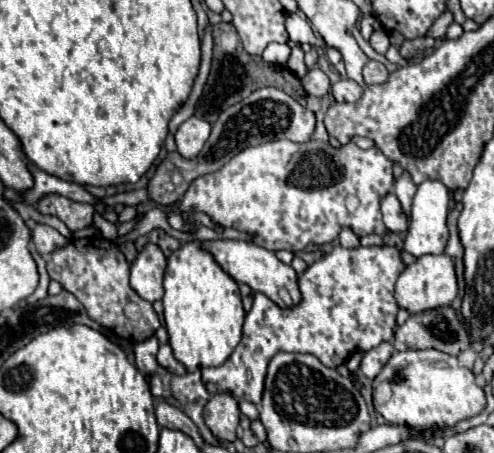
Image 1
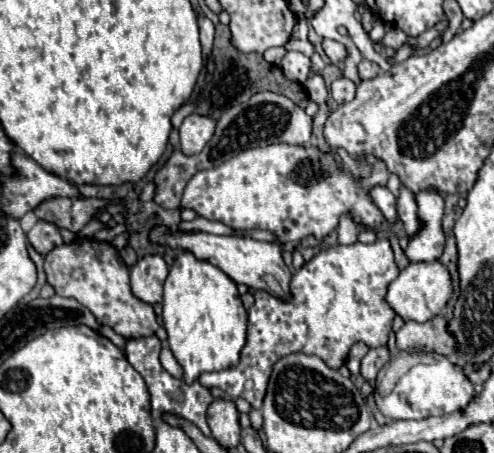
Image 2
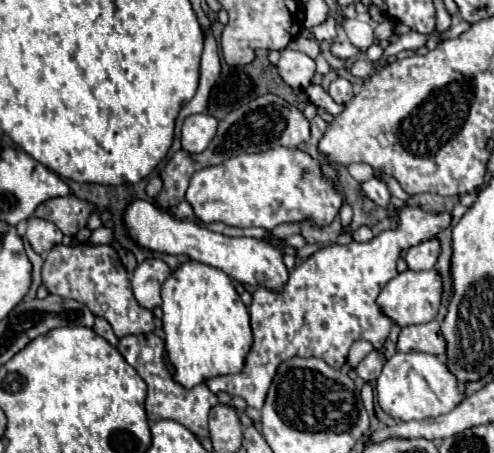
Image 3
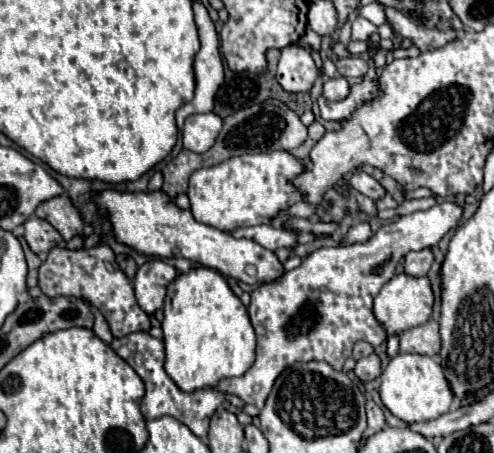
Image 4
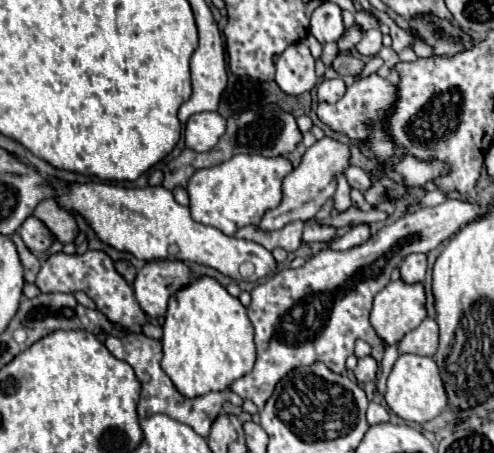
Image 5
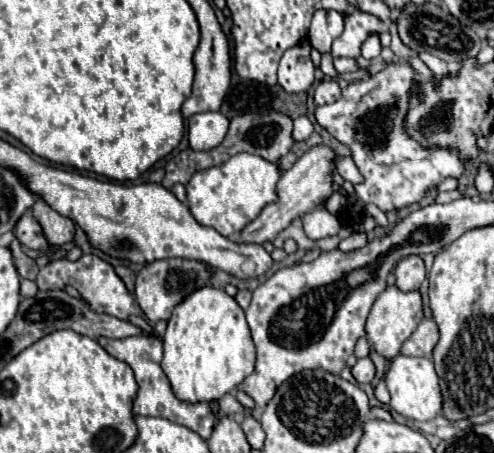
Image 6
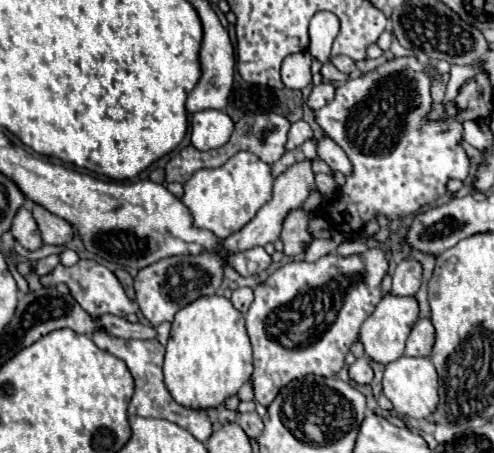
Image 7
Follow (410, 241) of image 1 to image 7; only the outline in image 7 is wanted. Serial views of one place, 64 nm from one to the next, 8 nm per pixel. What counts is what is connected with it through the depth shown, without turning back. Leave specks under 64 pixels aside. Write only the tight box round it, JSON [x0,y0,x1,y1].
[392,260,422,296]

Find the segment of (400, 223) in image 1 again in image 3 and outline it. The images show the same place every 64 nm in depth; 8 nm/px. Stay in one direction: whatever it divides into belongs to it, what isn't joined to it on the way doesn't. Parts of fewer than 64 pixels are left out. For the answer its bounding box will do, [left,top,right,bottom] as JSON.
[362,178,392,208]

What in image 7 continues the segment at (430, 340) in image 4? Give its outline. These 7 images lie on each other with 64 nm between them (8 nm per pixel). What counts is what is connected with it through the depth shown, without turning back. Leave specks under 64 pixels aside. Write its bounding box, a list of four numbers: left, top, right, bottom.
[404,318,436,356]

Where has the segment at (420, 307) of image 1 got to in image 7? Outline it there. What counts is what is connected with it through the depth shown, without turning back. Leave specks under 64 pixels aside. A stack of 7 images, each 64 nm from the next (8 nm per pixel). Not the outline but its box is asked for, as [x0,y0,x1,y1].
[360,294,420,364]

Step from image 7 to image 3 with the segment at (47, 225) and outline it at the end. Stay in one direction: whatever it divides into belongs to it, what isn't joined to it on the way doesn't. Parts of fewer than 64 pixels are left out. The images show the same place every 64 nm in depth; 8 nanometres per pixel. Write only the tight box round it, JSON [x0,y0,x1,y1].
[36,194,94,236]

